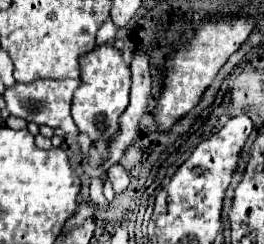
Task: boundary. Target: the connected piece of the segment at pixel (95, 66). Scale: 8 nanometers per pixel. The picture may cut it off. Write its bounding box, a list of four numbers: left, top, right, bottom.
[71,43,131,141]

